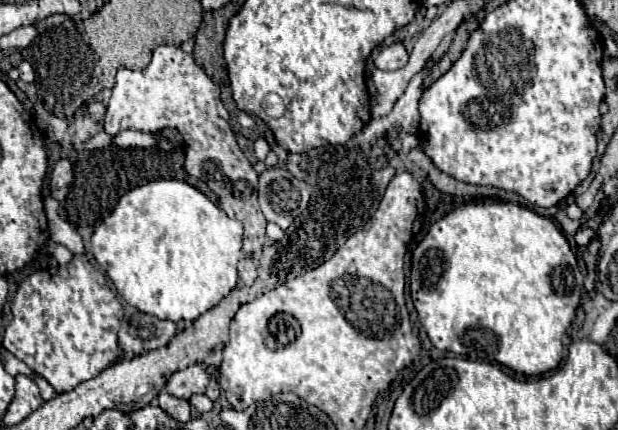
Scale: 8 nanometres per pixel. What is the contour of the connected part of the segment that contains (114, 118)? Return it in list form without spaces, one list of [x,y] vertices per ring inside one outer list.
[[[161,45],[153,51],[153,59],[145,69],[117,71],[111,101],[105,115],[105,131],[117,135],[125,129],[141,133],[157,133],[161,129],[177,129],[185,139],[185,171],[209,185],[219,197],[221,209],[239,219],[245,227],[243,253],[259,253],[265,243],[265,217],[257,203],[257,171],[237,145],[229,127],[229,113],[221,103],[221,87],[195,63],[191,53],[175,45]]]

